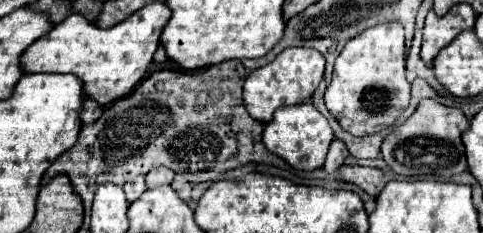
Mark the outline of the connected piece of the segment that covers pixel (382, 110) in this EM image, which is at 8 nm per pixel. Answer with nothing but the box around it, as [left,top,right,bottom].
[325,21,411,137]

